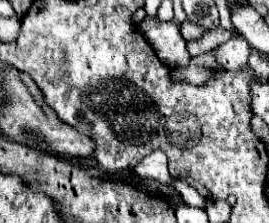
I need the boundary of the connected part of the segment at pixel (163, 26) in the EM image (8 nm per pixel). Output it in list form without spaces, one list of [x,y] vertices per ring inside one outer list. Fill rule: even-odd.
[[[144,16],[140,32],[150,40],[158,58],[172,68],[184,68],[190,62],[186,42],[180,34],[180,26],[174,22],[162,22],[158,16]]]

